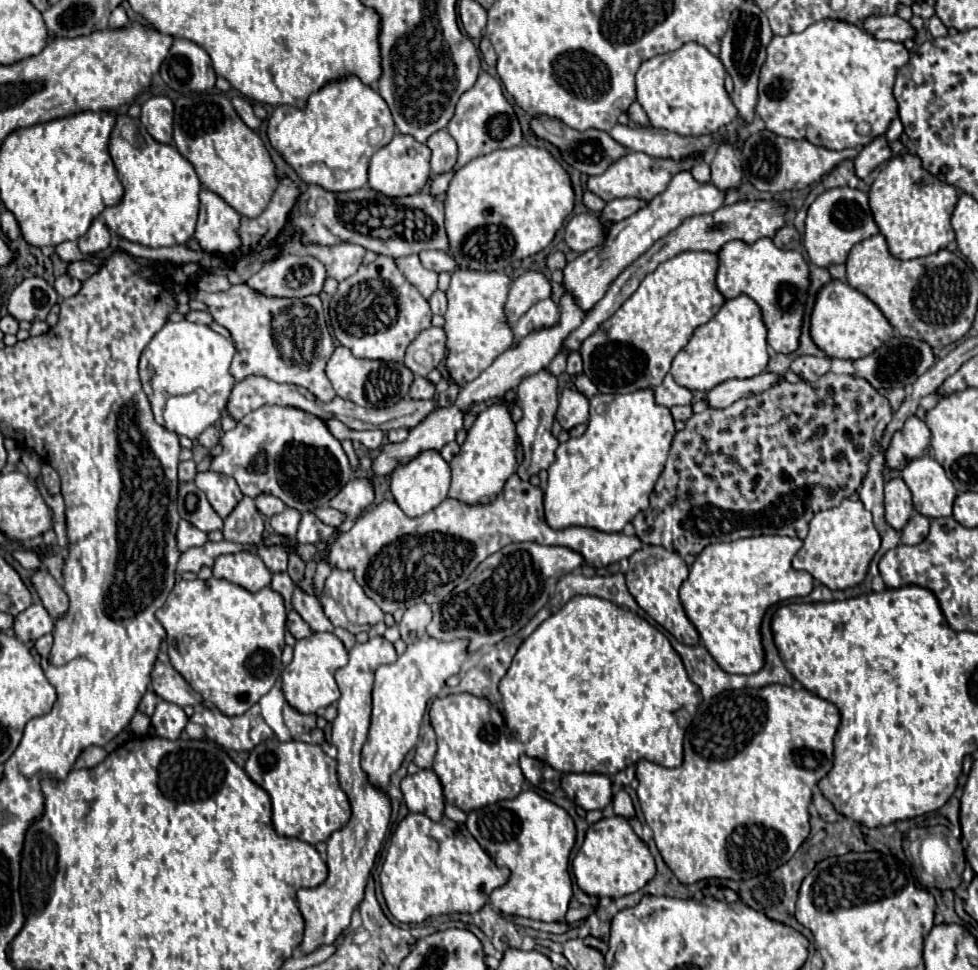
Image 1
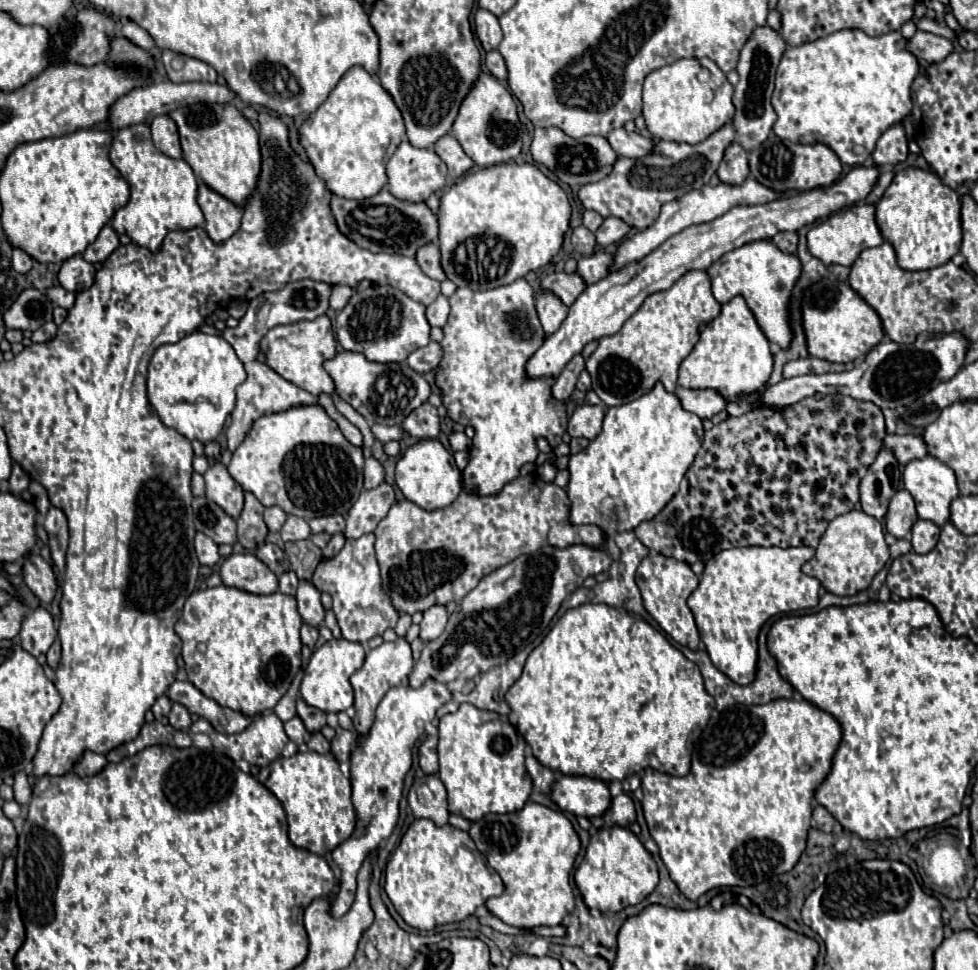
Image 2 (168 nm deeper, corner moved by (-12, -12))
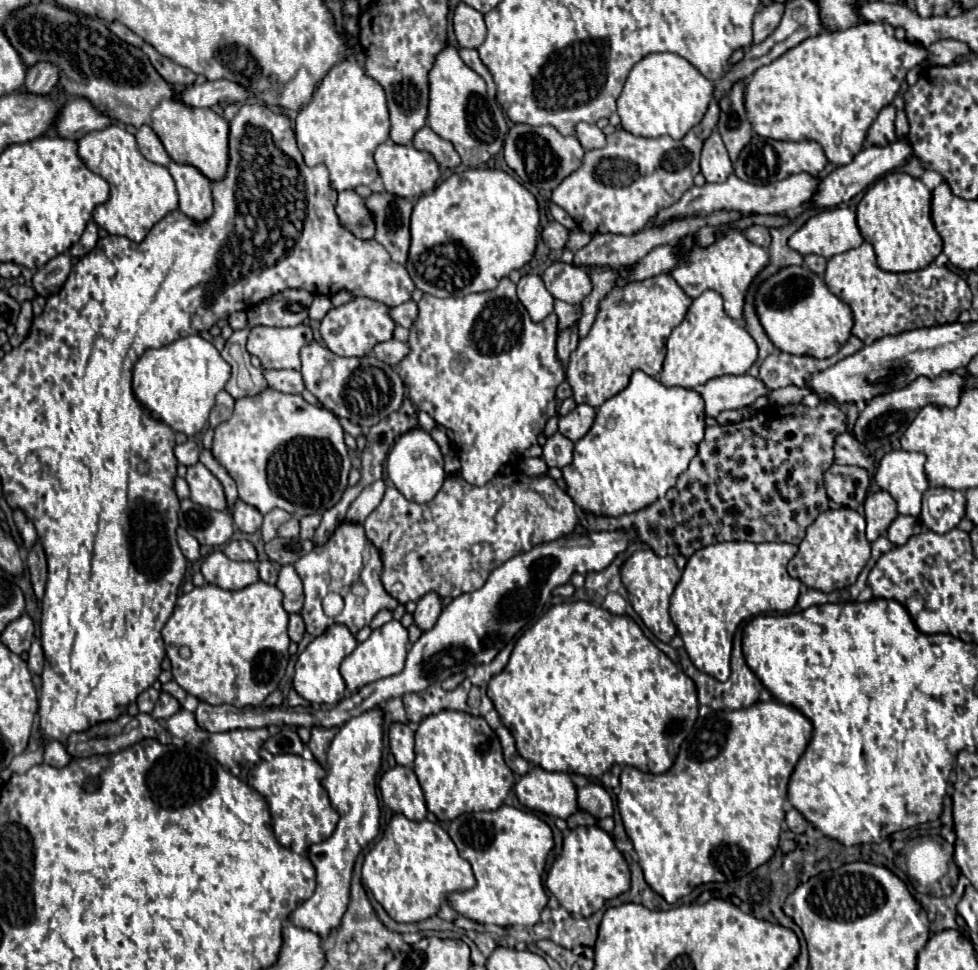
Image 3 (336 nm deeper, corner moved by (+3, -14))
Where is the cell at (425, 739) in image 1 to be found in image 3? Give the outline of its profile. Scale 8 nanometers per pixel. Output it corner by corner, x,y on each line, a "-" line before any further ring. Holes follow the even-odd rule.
404,724
390,728
390,750
400,766
412,766
414,762
414,732

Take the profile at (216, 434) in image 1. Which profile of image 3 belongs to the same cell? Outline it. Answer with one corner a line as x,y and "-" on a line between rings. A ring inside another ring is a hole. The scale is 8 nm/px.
188,440
186,444
176,446
176,452
174,452
174,454
176,454
176,458
178,458
180,464
184,464
184,466
192,466
192,464
196,464
198,458
200,458
200,448
198,448
196,442

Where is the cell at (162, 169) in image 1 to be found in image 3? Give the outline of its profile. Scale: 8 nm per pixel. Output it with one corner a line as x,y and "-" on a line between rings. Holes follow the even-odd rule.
112,124
106,130
90,132
78,140
78,154
90,170
100,174
110,184
110,200
96,206
92,214
94,222
108,234
142,242
160,218
178,208
178,194
168,168
148,162
142,154
138,154
136,138
126,128

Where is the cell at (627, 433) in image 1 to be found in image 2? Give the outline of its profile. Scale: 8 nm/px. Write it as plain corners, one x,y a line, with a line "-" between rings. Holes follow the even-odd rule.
661,382
633,402
607,408
599,436
585,450
569,458
571,480
567,494
571,500
571,524
597,524
605,534
613,536
617,532
633,530
643,520
657,516
663,506
679,492
679,482
693,464
695,454
701,448
703,434
703,420
697,414
683,410
679,398
673,392
667,392

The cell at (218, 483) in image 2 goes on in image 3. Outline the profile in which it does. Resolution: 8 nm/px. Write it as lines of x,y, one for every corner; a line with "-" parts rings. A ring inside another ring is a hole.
202,462
188,466
186,482
190,486
190,498
196,504
208,506
208,508
220,510
220,512
226,510
226,496
224,496
222,484

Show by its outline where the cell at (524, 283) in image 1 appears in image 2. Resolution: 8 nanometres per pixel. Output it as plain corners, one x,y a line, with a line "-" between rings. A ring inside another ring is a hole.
553,272
553,274
549,274
543,282
541,282
541,288
545,288
545,290
551,290
551,292
555,292
561,300
563,300
563,304
567,304
567,306
571,306
573,302
575,302
575,298
585,290
585,282
583,282
583,288
581,288
581,278
579,278
579,274
577,272
573,272
573,274
567,274
567,272

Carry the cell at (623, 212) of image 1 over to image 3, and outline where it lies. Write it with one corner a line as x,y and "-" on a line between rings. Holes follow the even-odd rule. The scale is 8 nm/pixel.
582,230
572,232
572,234
570,234
570,240
568,240
568,244
566,244
566,248
570,248
572,252
578,252
578,250
584,248
590,240
592,240
592,234
588,234
588,232
582,232

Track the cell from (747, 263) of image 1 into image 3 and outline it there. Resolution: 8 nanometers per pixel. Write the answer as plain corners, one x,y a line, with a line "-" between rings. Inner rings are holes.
736,228
728,230
716,244
708,248
696,248
690,236
682,238
682,244
688,250
688,254
680,260
680,266
670,272
674,280
680,284
680,288
690,298
700,296
704,290
716,290
724,298
724,310
728,312
728,316
732,316
734,320
744,320
746,292
754,278
770,264
770,254
764,248
752,244

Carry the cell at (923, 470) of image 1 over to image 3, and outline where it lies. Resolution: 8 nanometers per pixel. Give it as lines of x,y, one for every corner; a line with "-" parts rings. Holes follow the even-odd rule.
892,450
878,464
876,482
892,494
898,512
904,516
920,516
922,496
930,488
924,462
926,458
920,452

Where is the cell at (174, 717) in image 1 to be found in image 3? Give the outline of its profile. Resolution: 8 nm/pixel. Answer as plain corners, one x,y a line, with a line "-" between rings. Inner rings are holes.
162,692
156,708
152,710
152,718
154,718
154,720
166,720
166,718
170,718
172,714
176,714
178,710
180,710
178,700
176,700
174,696
170,696
168,692

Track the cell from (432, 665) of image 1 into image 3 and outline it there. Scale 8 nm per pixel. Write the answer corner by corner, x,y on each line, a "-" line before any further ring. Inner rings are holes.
376,706
356,718
350,718
334,736
328,750
328,776
324,788
330,794
332,808
340,814
340,822
330,838
322,844
310,846
310,862
316,868
316,890
292,912
292,924
318,932
328,938
330,930
340,926
348,906
350,878
358,854
376,838
380,830
380,804
378,804
378,774
382,768
384,752
384,708

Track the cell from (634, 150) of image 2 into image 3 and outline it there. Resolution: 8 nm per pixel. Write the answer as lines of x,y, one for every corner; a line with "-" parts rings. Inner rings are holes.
578,124
576,138
584,146
584,150
596,150
606,146
606,134
596,124

